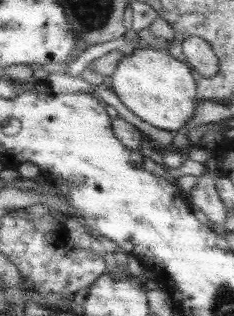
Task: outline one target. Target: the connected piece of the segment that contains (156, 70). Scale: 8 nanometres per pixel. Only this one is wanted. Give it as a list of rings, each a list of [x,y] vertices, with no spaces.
[[[135,48],[118,60],[111,73],[109,87],[120,103],[140,121],[156,129],[175,133],[194,114],[196,85],[191,70],[165,49]]]

